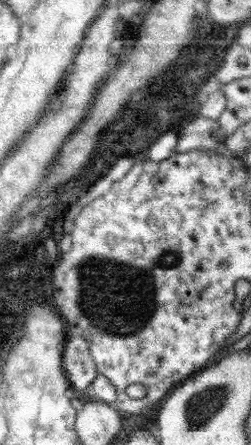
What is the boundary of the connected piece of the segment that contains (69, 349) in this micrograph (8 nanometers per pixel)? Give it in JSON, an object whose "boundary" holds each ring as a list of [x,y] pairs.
{"boundary":[[[68,334],[63,351],[63,371],[76,396],[88,394],[98,371],[89,351],[89,342],[83,336]]]}

